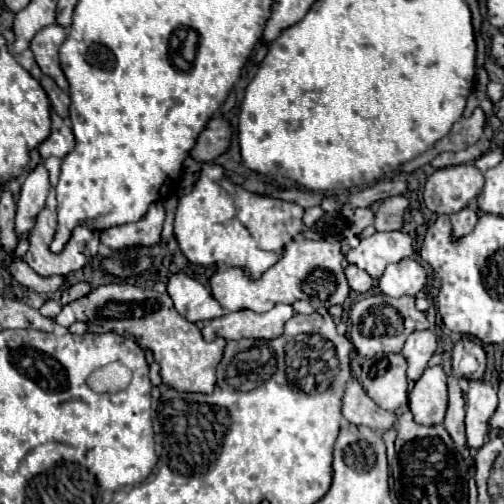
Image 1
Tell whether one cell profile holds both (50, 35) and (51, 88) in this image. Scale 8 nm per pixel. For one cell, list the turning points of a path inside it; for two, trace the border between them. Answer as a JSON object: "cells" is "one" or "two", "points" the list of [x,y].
{"cells":"two","points":[[36,64],[41,69],[41,72],[43,72],[43,74],[50,76],[57,83],[57,86],[59,86],[61,90],[68,91]]}

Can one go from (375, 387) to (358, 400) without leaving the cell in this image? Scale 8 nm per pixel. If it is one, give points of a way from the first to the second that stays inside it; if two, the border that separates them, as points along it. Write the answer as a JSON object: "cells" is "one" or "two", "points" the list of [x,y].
{"cells":"two","points":[[357,377],[369,398],[377,406],[380,406],[383,410],[397,413]]}

